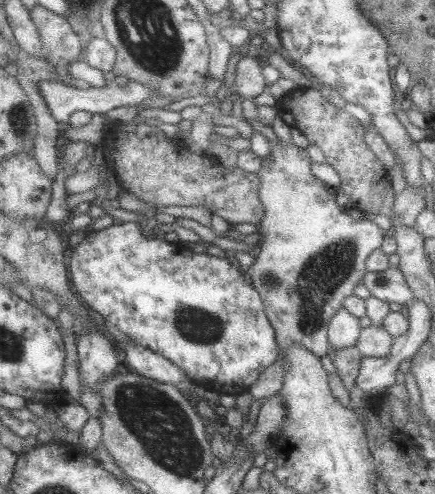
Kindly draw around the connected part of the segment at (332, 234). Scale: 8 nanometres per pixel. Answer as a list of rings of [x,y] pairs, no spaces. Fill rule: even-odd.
[[[270,143],[270,154],[262,159],[261,169],[261,200],[265,208],[265,216],[259,225],[261,240],[258,244],[257,259],[247,274],[253,277],[253,284],[267,306],[268,320],[272,322],[277,332],[277,345],[281,348],[280,360],[270,366],[259,383],[255,384],[250,393],[255,400],[277,398],[284,386],[283,360],[289,346],[299,346],[308,349],[316,356],[328,354],[328,327],[333,316],[341,308],[343,301],[351,296],[355,286],[363,281],[368,271],[366,258],[375,248],[381,246],[384,234],[375,222],[353,219],[345,208],[339,207],[335,201],[336,193],[329,194],[327,186],[311,174],[311,158],[306,149],[293,143]]]

